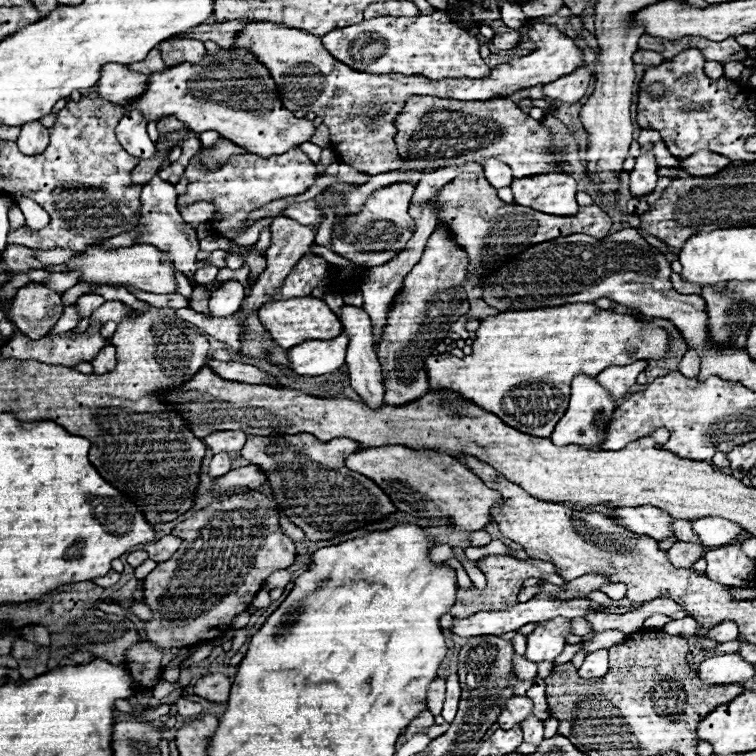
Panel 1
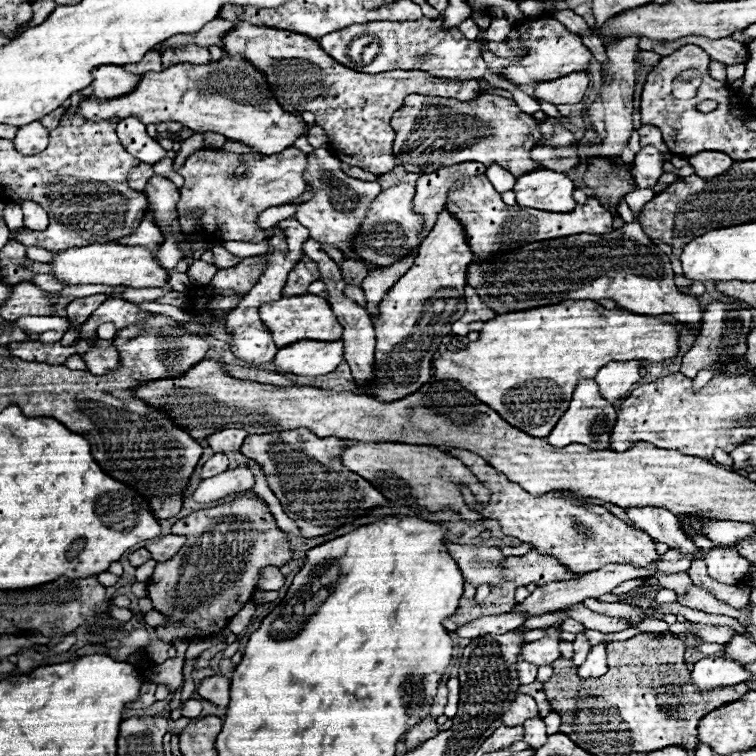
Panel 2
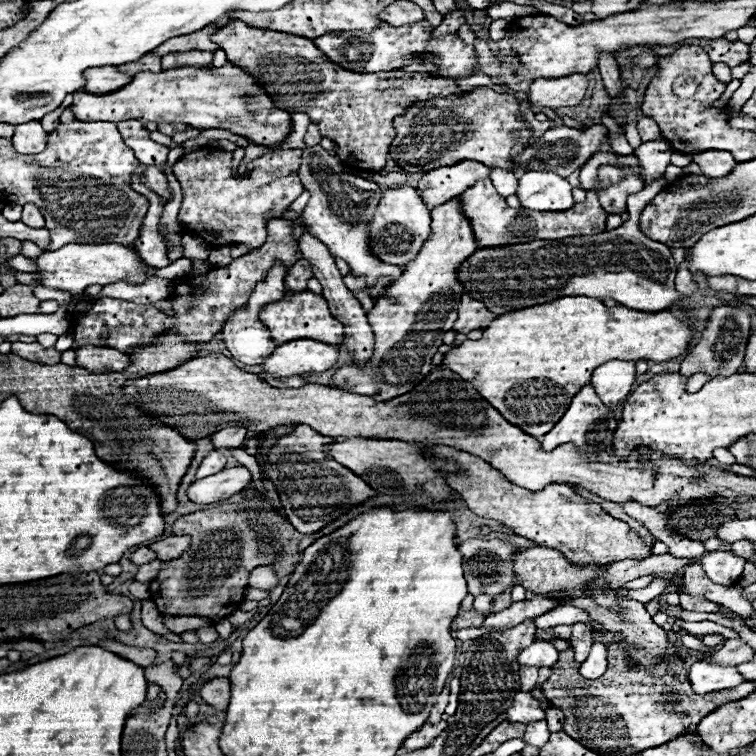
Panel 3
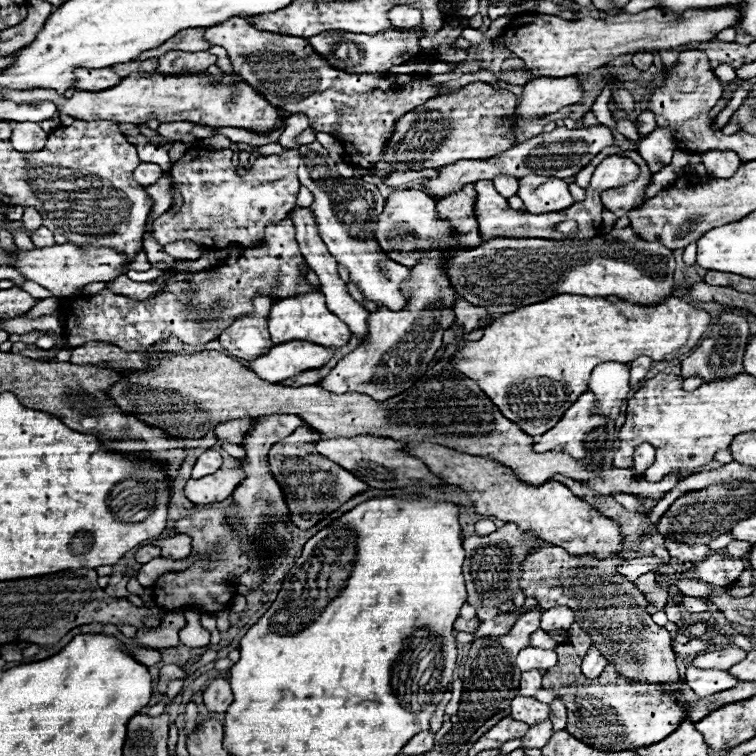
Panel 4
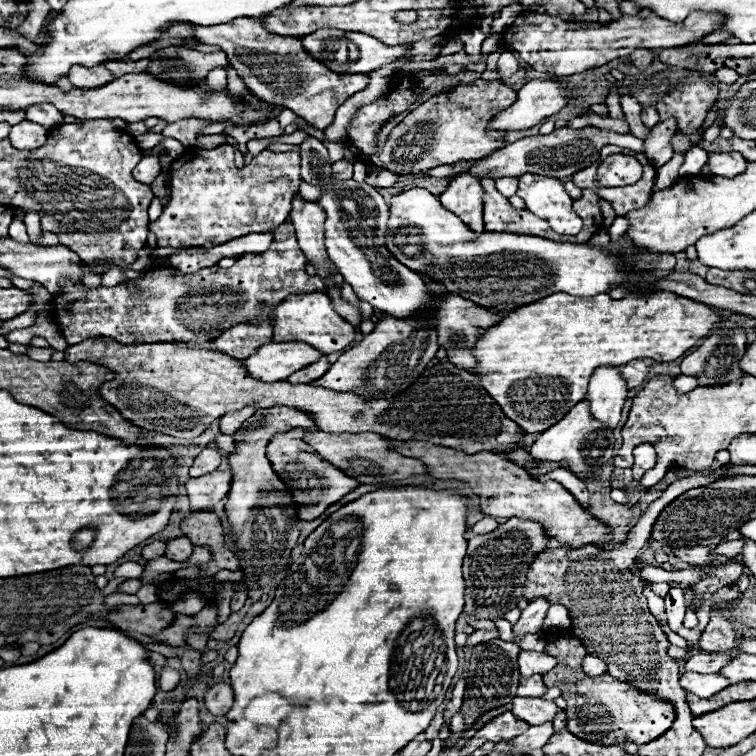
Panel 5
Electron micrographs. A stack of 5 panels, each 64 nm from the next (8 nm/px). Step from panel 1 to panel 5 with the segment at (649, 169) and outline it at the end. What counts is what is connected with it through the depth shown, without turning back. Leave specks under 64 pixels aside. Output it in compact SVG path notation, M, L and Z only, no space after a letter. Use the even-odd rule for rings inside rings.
M668 118L664 122L658 122L654 128L652 128L652 134L650 138L646 138L646 156L656 168L664 165L674 155L674 151L670 148L670 136L676 134L676 120L674 118Z

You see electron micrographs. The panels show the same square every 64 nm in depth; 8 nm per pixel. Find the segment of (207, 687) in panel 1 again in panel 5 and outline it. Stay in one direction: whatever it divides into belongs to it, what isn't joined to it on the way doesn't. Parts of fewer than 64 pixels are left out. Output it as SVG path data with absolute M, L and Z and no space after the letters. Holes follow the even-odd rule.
M218 682L218 684L214 684L214 686L206 692L204 702L206 702L206 708L208 708L212 714L224 716L224 714L228 714L228 710L230 710L232 704L234 704L232 688L230 688L228 684L224 684L224 682Z

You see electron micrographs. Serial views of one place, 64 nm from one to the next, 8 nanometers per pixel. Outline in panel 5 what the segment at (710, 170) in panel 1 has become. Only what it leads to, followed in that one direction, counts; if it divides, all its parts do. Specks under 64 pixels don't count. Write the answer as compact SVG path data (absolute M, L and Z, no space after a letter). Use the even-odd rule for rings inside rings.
M712 152L708 156L708 164L716 176L736 176L748 168L748 160L744 160L740 152Z

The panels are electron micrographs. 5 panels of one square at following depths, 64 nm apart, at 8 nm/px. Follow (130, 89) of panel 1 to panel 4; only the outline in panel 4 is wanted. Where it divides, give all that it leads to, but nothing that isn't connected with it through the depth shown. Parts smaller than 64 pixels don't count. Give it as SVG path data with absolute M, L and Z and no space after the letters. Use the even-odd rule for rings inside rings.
M110 68L104 70L76 70L76 88L78 90L106 90L114 84L118 84L122 78L114 74Z

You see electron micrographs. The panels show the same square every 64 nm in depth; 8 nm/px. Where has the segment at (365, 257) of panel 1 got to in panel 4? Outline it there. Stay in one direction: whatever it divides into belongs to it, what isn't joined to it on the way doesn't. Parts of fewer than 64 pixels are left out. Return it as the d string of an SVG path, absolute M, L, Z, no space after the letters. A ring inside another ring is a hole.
M398 190L388 196L384 212L378 218L376 240L384 252L392 252L392 260L408 268L416 266L426 252L432 250L432 242L452 242L456 232L448 220L440 220L436 214L436 200L422 190Z

